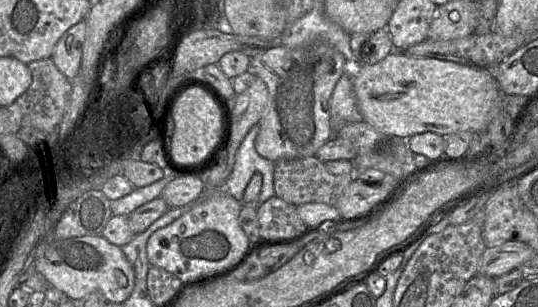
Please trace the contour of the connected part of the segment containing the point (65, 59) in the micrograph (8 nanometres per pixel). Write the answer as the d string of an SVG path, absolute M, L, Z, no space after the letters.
M81 20L61 36L52 52L52 61L68 80L79 72L85 35L86 23Z

